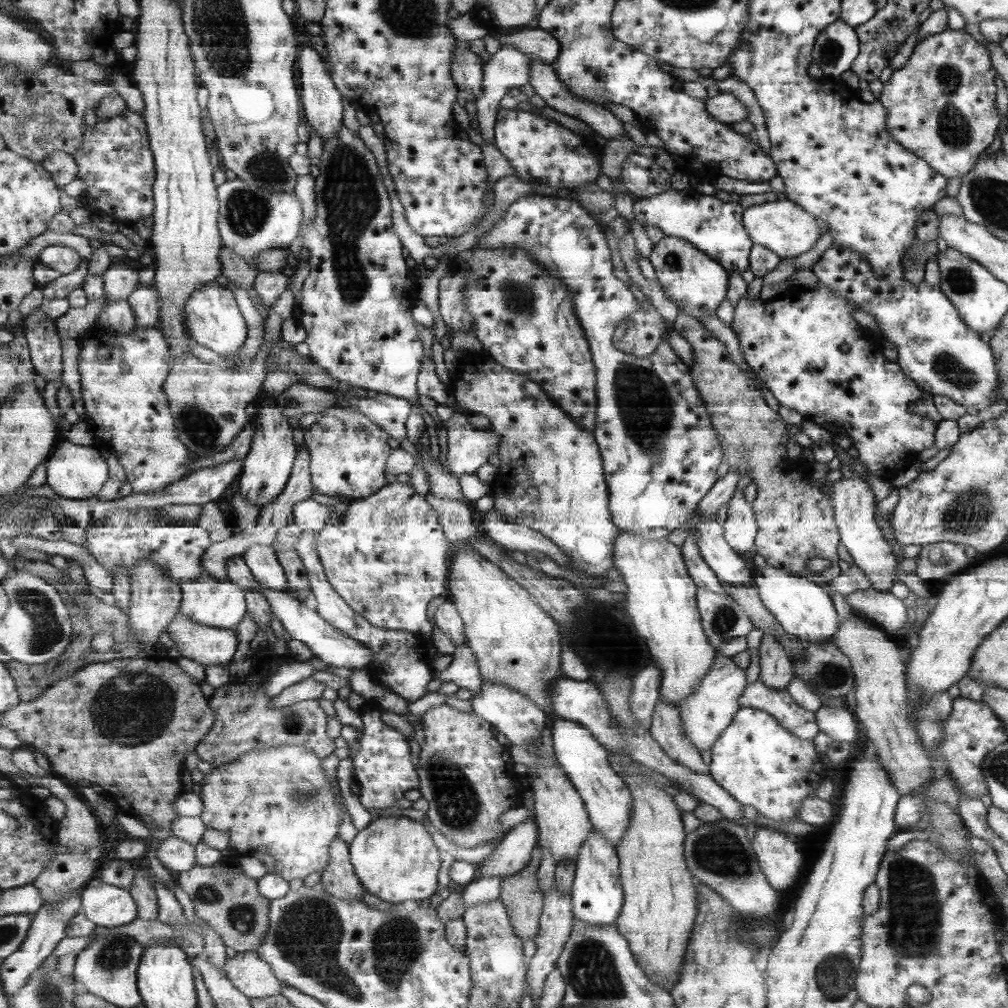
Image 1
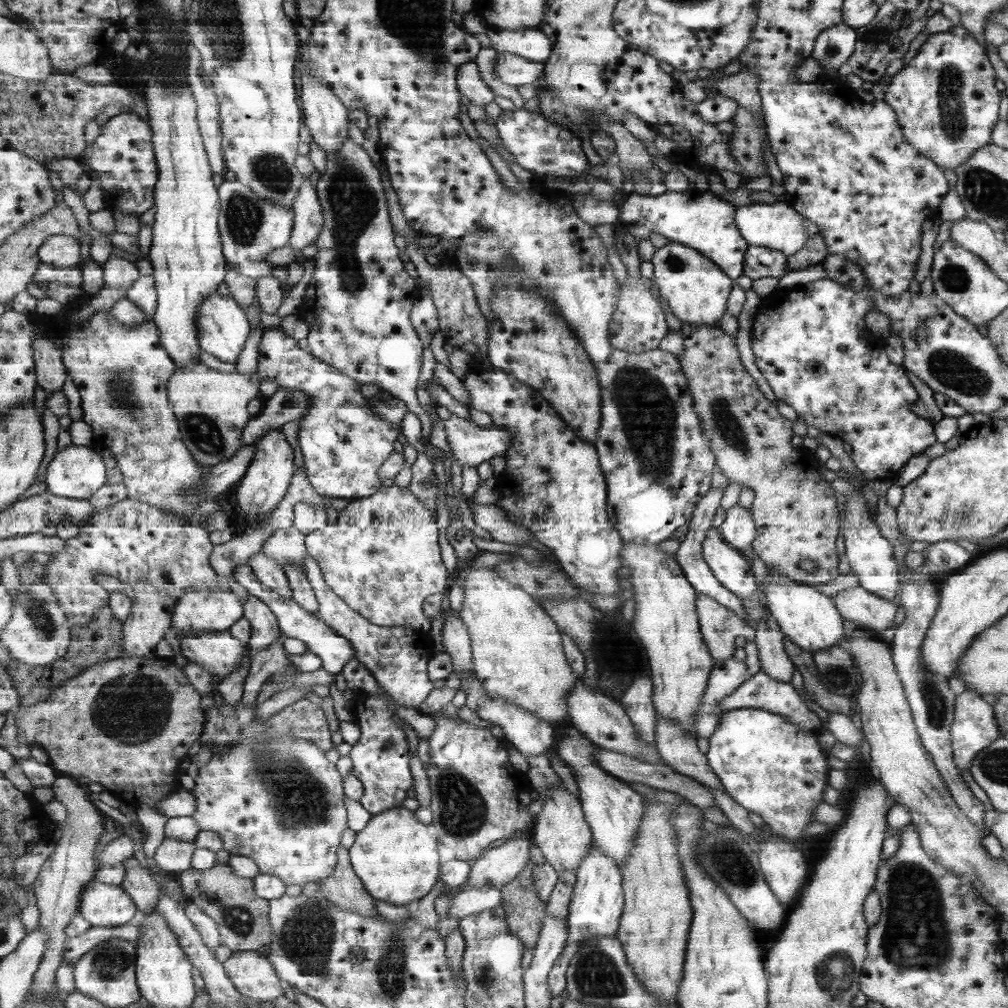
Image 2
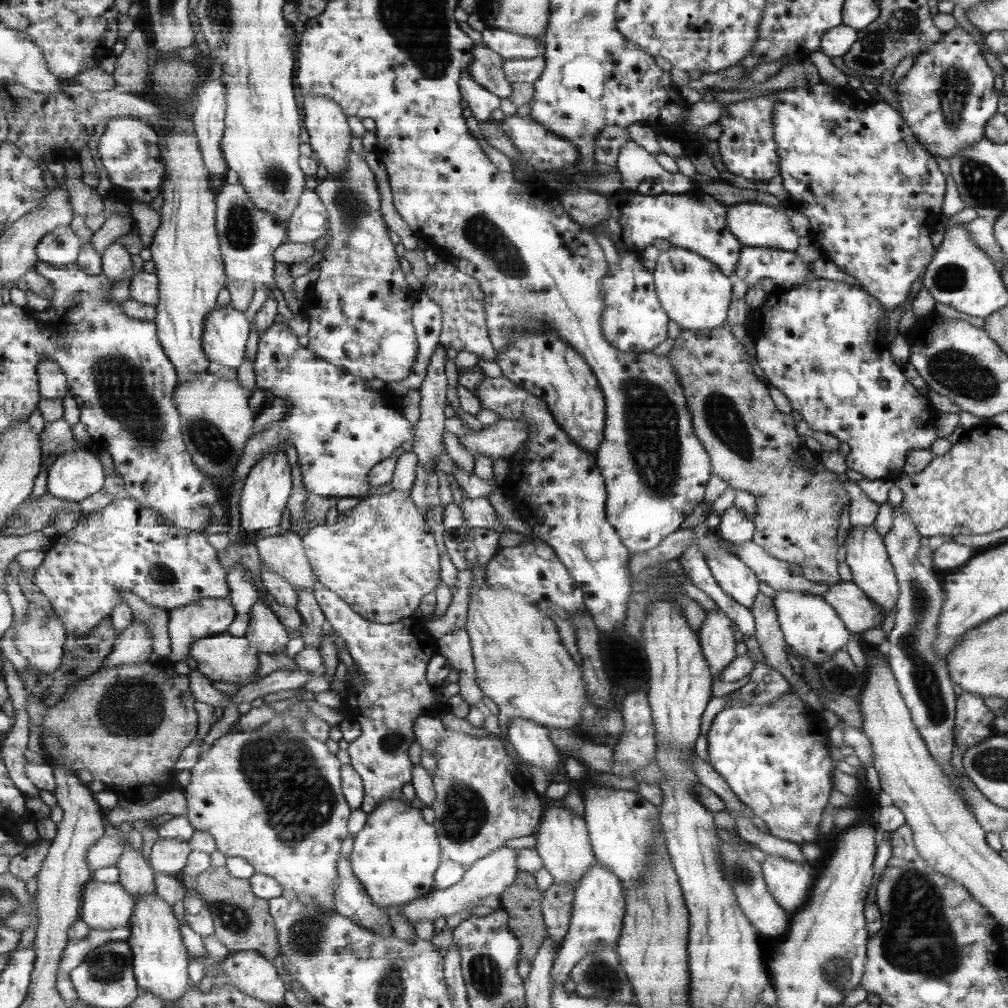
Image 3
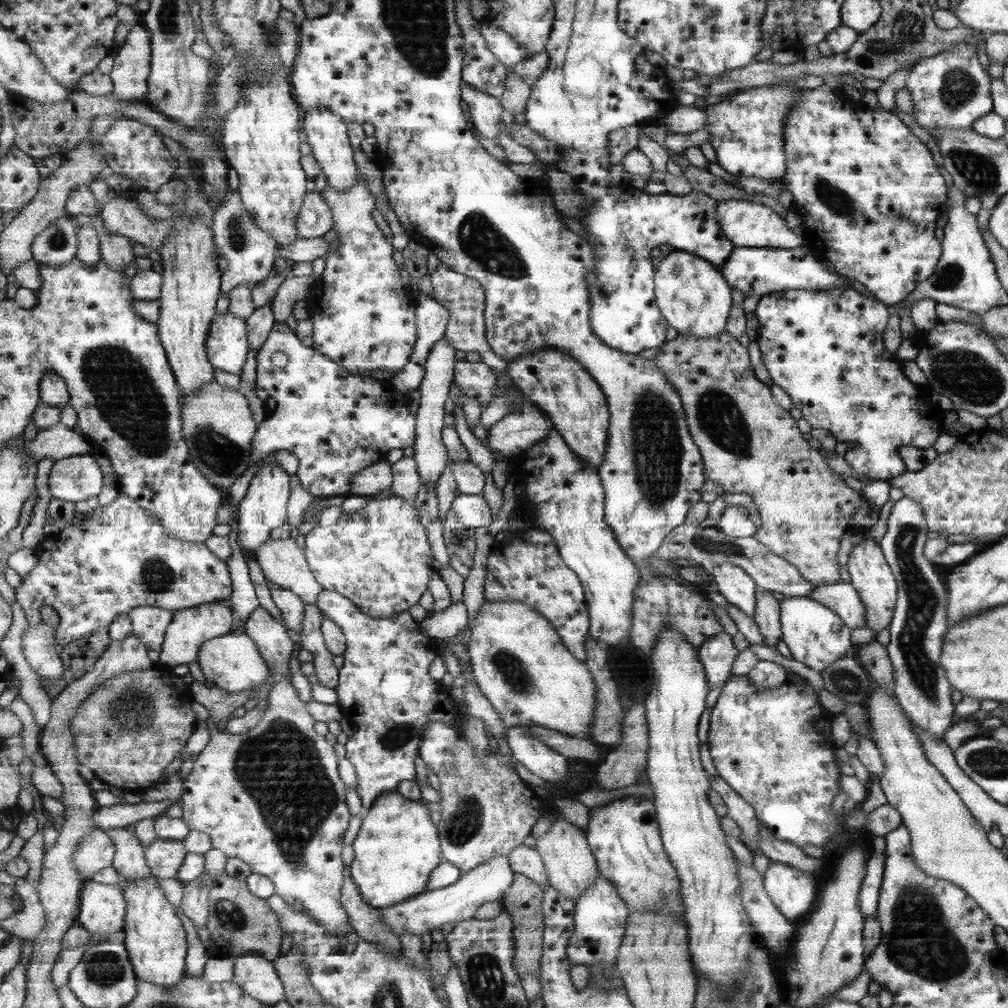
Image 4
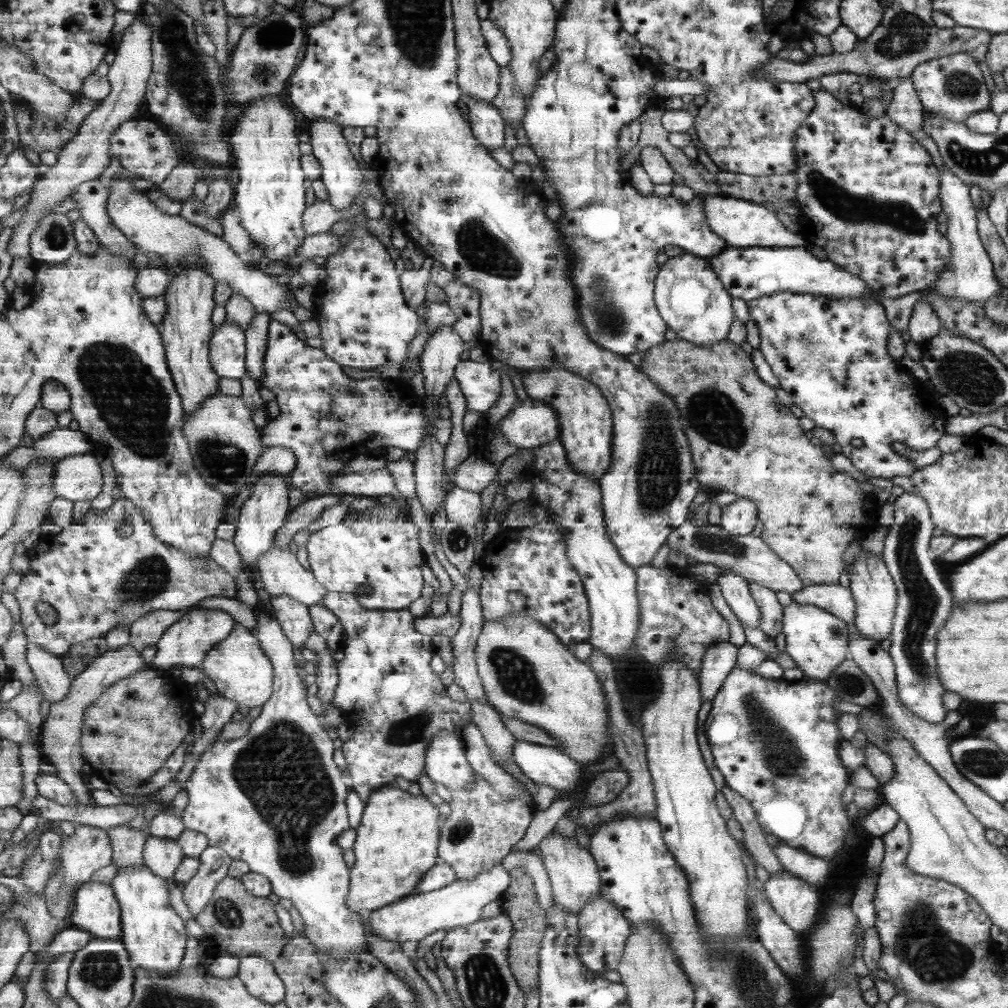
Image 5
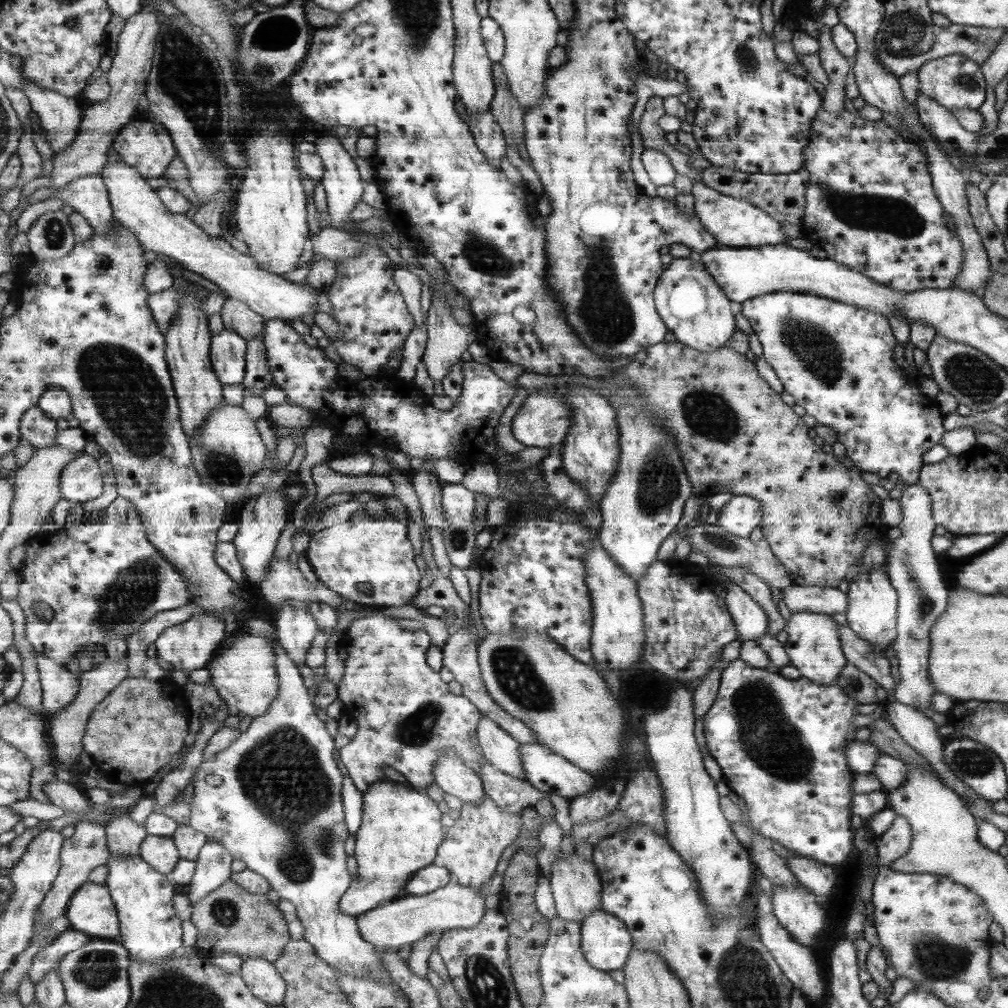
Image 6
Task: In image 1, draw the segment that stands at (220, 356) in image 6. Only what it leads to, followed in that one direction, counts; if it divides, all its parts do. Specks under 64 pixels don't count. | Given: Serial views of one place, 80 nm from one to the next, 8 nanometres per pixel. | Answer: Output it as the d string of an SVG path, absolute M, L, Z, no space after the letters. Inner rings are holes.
M216 281L208 282L191 295L191 298L187 301L184 315L186 320L185 326L187 326L191 339L195 343L218 352L221 356L232 356L232 354L239 352L243 348L243 344L247 342L247 322L245 322L245 316L239 310L235 294L228 287L225 289L223 285L219 285Z

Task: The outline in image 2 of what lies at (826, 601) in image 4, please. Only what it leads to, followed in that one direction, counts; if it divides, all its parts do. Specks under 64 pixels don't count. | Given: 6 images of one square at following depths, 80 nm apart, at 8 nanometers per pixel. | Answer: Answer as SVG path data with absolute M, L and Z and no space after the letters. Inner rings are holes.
M859 585L831 595L841 616L855 625L856 629L877 632L891 628L896 606L879 598Z

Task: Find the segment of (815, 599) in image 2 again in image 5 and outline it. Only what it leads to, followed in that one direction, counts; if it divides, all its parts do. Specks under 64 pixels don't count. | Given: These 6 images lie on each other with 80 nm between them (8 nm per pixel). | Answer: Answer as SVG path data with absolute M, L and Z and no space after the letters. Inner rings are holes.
M791 601L784 607L782 633L785 641L782 654L809 680L827 681L832 672L849 658L845 621L812 604Z

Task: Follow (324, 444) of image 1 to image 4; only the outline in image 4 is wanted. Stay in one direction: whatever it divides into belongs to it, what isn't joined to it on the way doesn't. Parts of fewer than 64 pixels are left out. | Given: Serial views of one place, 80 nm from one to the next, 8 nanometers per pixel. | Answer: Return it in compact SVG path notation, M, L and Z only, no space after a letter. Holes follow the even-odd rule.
M276 322L267 343L258 351L256 387L269 394L275 407L258 427L250 467L273 451L289 450L300 458L297 477L313 496L351 496L351 482L357 472L385 460L389 450L412 451L417 438L417 415L410 409L409 394L400 393L386 381L351 374L315 348L307 348L299 339L293 323Z

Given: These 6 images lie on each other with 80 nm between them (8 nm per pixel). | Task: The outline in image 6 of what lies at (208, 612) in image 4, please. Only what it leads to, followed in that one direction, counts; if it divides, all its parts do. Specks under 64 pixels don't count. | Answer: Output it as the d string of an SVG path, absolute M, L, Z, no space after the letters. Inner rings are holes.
M201 612L179 626L166 628L154 645L157 648L157 656L169 662L173 667L172 676L167 678L179 685L179 687L184 688L188 684L187 673L191 674L193 670L208 668L217 650L220 648L221 642L228 635L226 622Z

